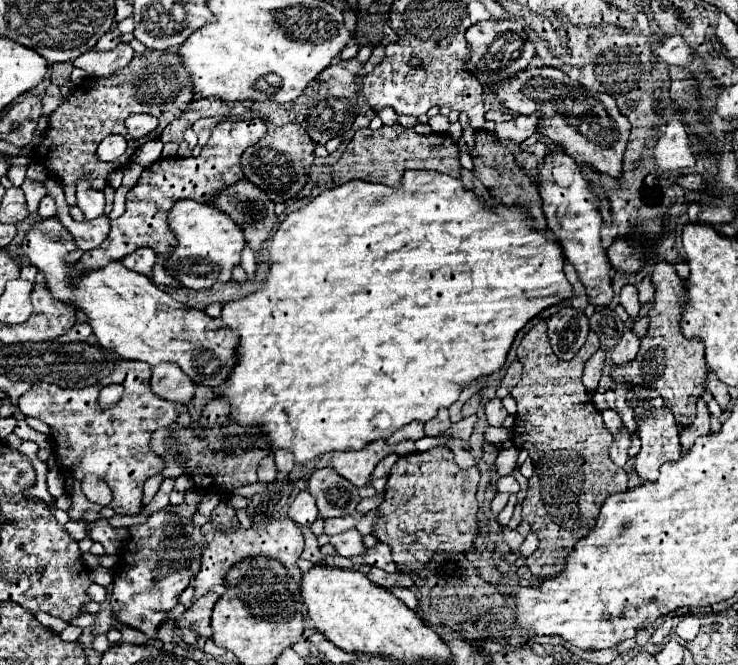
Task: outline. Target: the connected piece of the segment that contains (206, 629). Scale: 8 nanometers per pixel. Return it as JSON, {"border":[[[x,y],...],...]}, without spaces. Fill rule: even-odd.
{"border":[[[207,593],[199,597],[185,613],[181,619],[177,619],[177,625],[193,629],[201,637],[211,637],[211,611],[213,605],[217,603],[219,595],[217,593]]]}

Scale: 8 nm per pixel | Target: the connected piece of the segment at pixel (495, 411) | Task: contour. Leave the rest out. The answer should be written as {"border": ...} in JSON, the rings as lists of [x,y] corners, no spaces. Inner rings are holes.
{"border":[[[495,397],[495,399],[491,399],[491,401],[485,405],[485,415],[487,415],[489,425],[493,425],[493,427],[501,427],[503,421],[505,421],[505,417],[507,417],[509,413],[507,413],[507,409],[503,407],[501,399]]]}

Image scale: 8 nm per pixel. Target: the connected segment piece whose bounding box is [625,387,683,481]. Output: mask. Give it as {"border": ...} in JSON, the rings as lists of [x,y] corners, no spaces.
{"border":[[[627,387],[627,403],[633,409],[637,417],[637,427],[639,427],[639,437],[641,437],[641,451],[635,457],[635,471],[641,479],[645,481],[655,481],[659,477],[659,467],[665,461],[679,459],[681,445],[679,445],[679,429],[673,413],[669,407],[665,407],[665,401],[657,395],[657,389],[653,387]]]}

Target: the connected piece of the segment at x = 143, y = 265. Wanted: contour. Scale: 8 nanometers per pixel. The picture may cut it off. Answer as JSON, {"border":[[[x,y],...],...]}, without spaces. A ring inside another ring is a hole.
{"border":[[[141,247],[139,251],[125,255],[125,261],[123,261],[123,263],[125,263],[129,269],[133,269],[133,271],[137,271],[137,273],[149,277],[149,275],[151,275],[151,269],[153,269],[153,265],[155,265],[155,261],[157,261],[155,251],[153,251],[151,247]]]}

